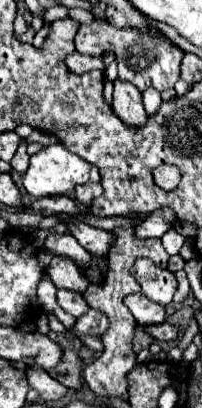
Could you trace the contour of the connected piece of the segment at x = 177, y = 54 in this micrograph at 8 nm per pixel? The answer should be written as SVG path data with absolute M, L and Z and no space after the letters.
M96 19L92 25L80 25L74 43L76 43L76 51L82 55L96 57L114 51L118 59L118 79L130 81L140 91L144 91L146 87L164 91L174 87L174 83L180 79L180 61L184 57L184 51L148 33L140 33L136 29L116 29L108 21Z

